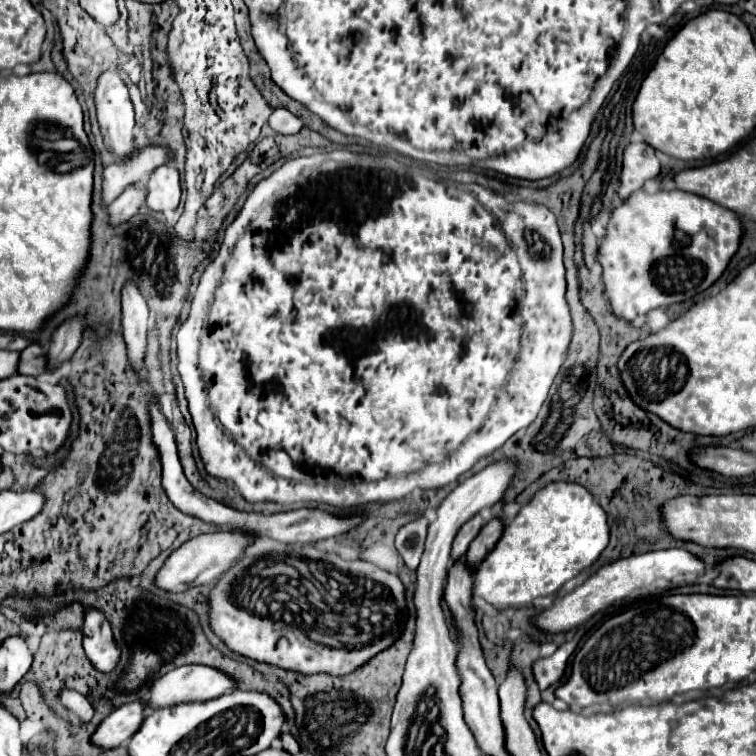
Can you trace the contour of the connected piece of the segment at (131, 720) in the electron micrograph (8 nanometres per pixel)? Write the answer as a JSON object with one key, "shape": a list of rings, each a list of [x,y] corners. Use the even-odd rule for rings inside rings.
{"shape":[[[141,701],[121,705],[97,725],[91,735],[91,743],[101,749],[123,745],[133,735],[133,729],[141,725],[141,717],[145,717],[145,705],[141,705]]]}

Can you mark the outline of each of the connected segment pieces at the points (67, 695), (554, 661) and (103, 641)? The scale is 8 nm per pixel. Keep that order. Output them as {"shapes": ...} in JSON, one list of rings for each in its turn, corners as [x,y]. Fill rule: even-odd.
{"shapes":[[[[63,689],[61,695],[59,695],[59,699],[61,699],[61,703],[63,703],[67,709],[75,711],[83,723],[91,721],[91,717],[93,717],[93,705],[87,701],[85,695],[81,695],[81,693],[77,693],[77,691],[67,691],[67,689]]],[[[579,637],[561,645],[551,657],[539,659],[533,665],[533,675],[535,675],[535,681],[539,683],[541,691],[545,691],[549,685],[561,681],[561,677],[565,675],[565,669],[567,669],[567,661],[573,655],[573,651],[577,649],[577,645],[579,645]]],[[[87,609],[85,613],[83,647],[89,661],[99,673],[111,673],[117,667],[121,651],[117,649],[109,621],[95,609]]]]}

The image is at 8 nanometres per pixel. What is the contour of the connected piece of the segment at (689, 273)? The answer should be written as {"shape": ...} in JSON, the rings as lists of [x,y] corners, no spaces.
{"shape":[[[641,189],[641,191],[633,193],[629,199],[625,199],[619,207],[613,209],[613,215],[609,219],[609,225],[607,225],[607,237],[603,239],[603,243],[599,247],[599,257],[601,257],[601,265],[603,265],[603,283],[605,283],[605,291],[609,293],[609,301],[613,301],[613,313],[617,313],[617,317],[625,317],[627,321],[633,321],[633,319],[639,319],[639,317],[647,315],[651,309],[669,307],[669,305],[693,299],[695,295],[699,295],[705,289],[709,289],[721,277],[721,273],[729,265],[731,257],[739,251],[741,237],[743,237],[743,223],[741,223],[739,215],[735,211],[729,211],[729,209],[713,203],[713,201],[705,201],[705,197],[699,197],[699,195],[693,195],[693,193],[685,193],[685,191],[679,191],[679,189],[657,191],[657,193],[645,193]]]}

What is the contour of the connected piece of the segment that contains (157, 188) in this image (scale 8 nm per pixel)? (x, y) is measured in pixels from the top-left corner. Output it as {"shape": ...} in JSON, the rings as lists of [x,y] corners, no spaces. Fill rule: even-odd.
{"shape":[[[171,165],[157,167],[149,177],[149,195],[147,195],[147,209],[151,211],[167,211],[177,209],[181,199],[181,183],[179,171]]]}

